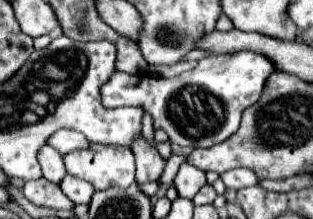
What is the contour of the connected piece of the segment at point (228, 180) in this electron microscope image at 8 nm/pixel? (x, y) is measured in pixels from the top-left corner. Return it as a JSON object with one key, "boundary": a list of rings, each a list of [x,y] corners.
{"boundary":[[[248,168],[224,172],[222,180],[224,180],[226,188],[234,188],[234,190],[240,190],[240,188],[246,188],[246,186],[256,186],[260,182],[258,176],[254,176],[254,172],[250,172]]]}

